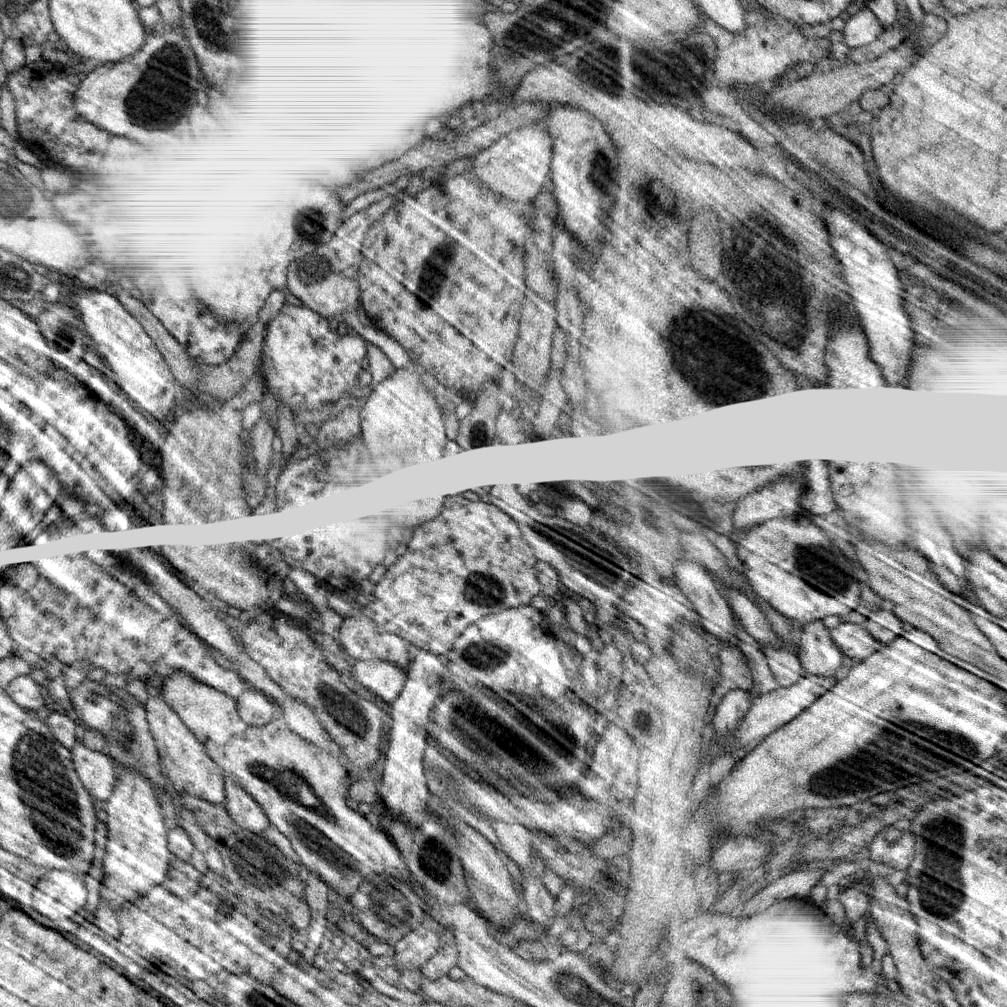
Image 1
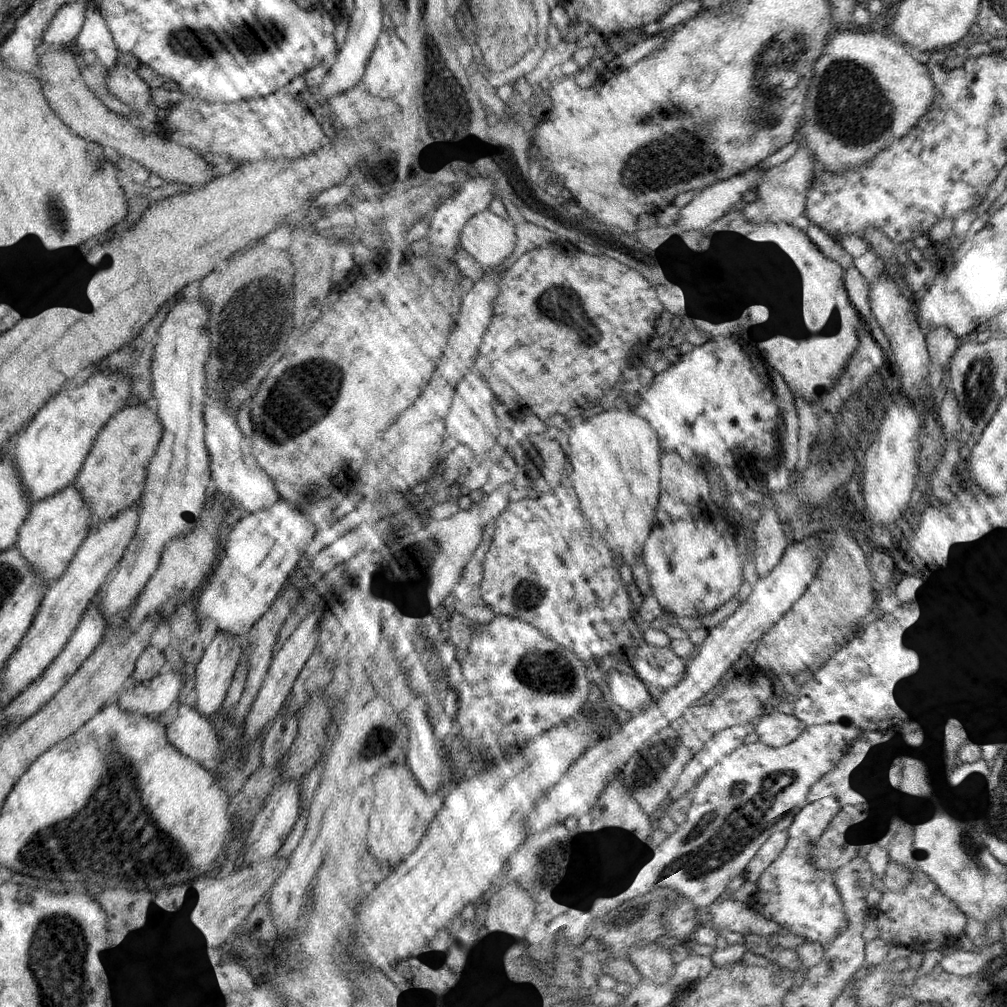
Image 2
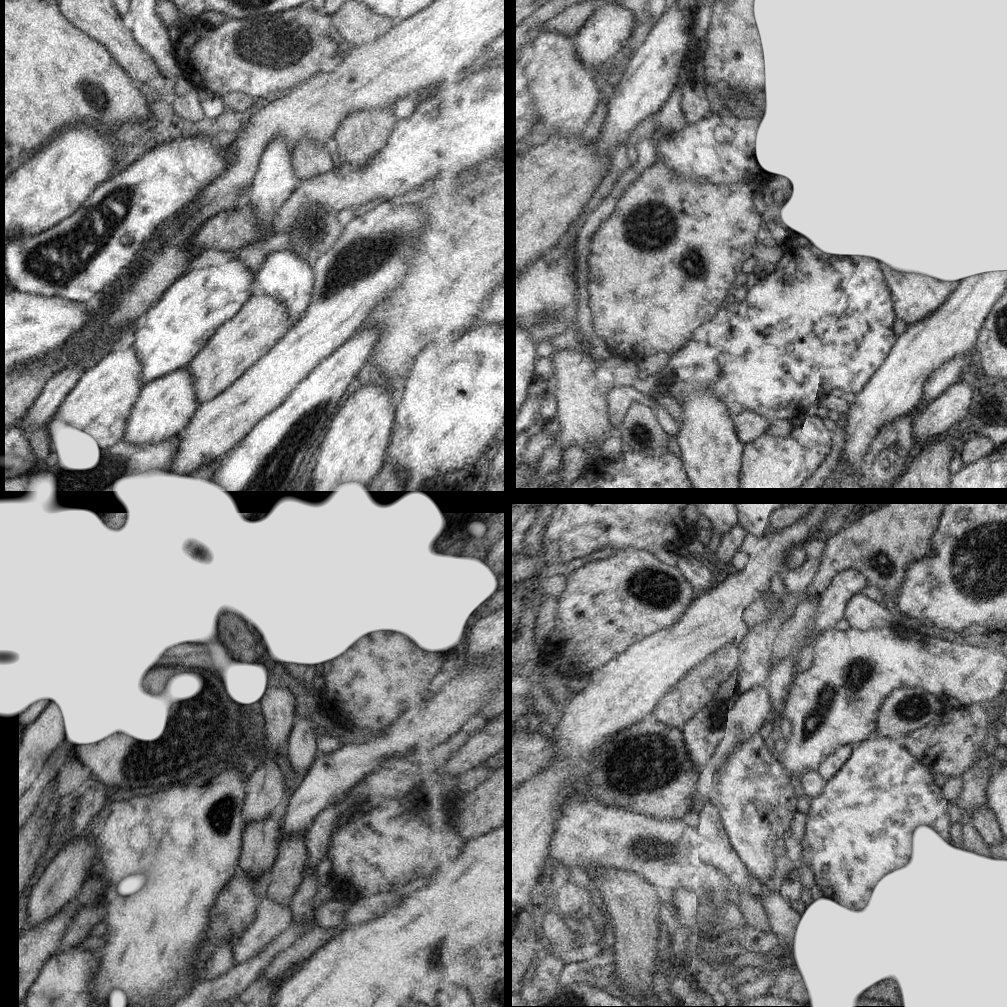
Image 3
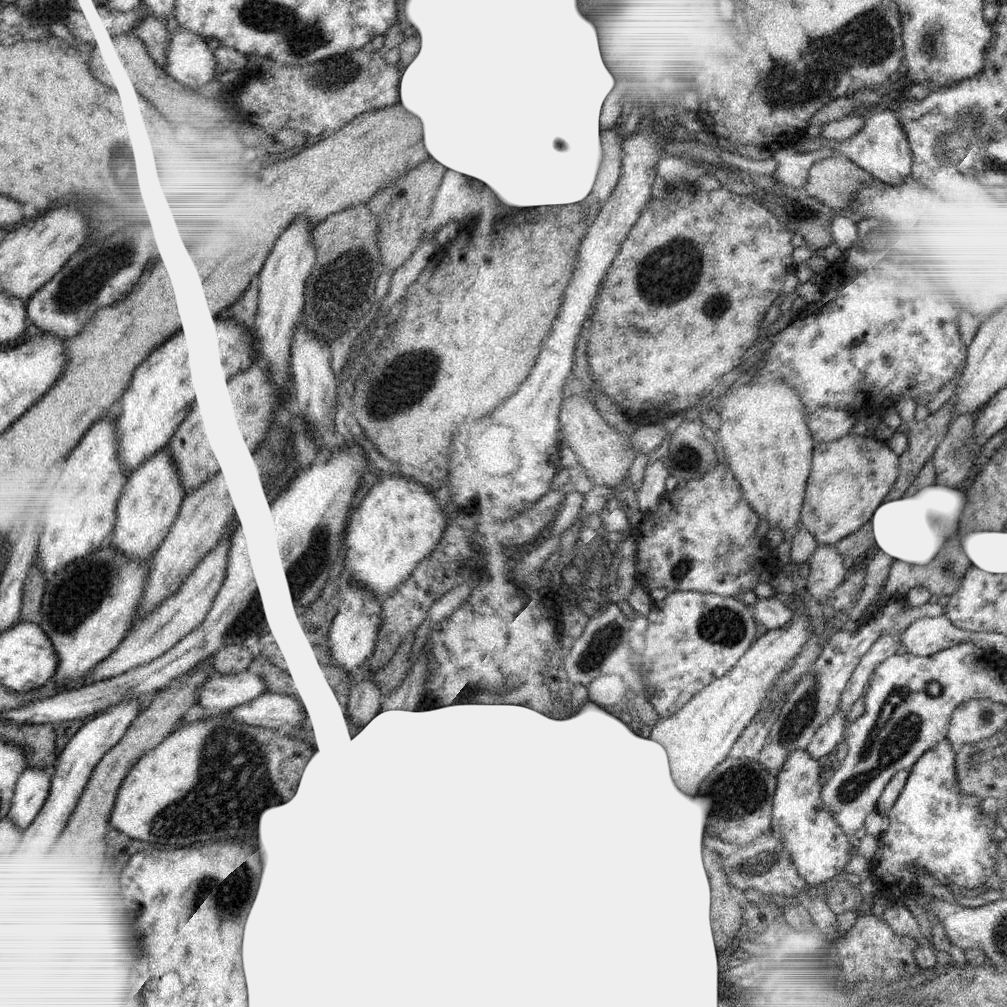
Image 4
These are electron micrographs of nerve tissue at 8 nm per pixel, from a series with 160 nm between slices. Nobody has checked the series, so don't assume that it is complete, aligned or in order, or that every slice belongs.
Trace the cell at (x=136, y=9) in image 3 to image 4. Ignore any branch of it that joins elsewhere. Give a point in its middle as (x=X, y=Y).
(x=190, y=63)

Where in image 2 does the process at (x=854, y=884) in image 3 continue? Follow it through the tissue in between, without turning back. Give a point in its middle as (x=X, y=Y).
(x=794, y=893)

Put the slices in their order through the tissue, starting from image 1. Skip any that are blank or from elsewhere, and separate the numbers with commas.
1, 2, 4, 3

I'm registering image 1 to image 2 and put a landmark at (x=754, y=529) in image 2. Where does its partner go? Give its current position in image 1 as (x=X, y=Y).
(x=277, y=474)

